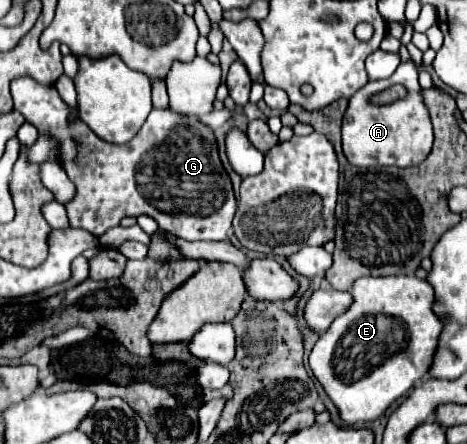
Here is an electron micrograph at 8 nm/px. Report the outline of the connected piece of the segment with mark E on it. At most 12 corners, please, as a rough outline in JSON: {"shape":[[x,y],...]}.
{"shape":[[415,275],[361,277],[309,365],[347,425],[425,377],[445,321]]}

